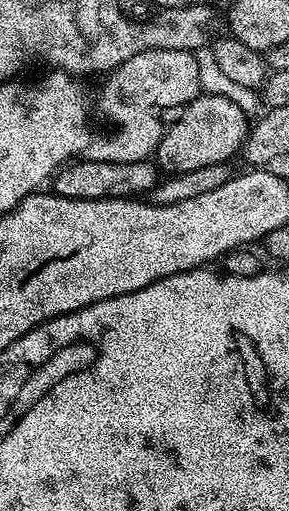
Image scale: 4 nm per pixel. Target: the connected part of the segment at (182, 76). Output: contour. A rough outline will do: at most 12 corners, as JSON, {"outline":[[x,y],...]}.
{"outline":[[148,50],[105,77],[96,108],[114,129],[85,159],[140,162],[162,112],[201,96],[197,55]]}

